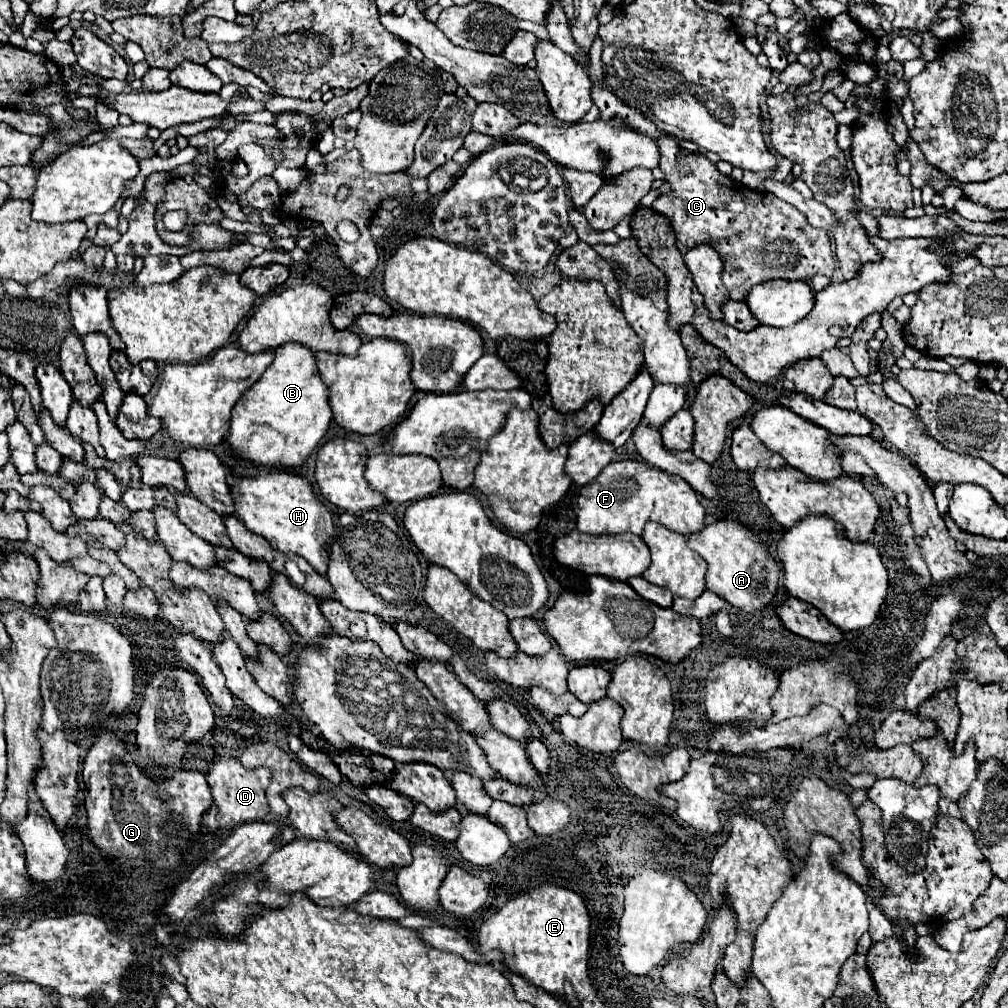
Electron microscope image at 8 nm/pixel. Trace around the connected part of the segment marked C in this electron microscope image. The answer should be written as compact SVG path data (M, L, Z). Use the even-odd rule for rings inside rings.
M668 135L668 139L662 139L662 143L660 143L660 147L662 147L662 159L660 159L660 169L662 169L662 171L664 171L664 173L666 173L666 181L668 181L668 183L670 183L670 185L672 185L672 191L670 191L670 193L666 193L666 195L660 195L660 197L658 197L658 199L656 199L656 201L654 201L654 203L652 203L652 207L650 207L650 209L652 209L652 211L656 211L656 213L660 213L660 215L664 215L664 217L666 217L666 219L668 219L668 221L670 221L670 227L672 227L672 229L674 229L674 233L676 233L676 239L678 239L678 241L680 241L680 243L684 243L684 245L686 245L686 247L692 247L692 245L700 245L700 243L708 243L708 245L712 245L712 247L714 247L714 249L716 249L716 251L718 251L718 253L720 253L720 255L722 255L722 259L724 259L724 271L722 271L722 281L724 281L724 285L726 285L726 289L728 289L728 293L730 293L730 299L734 299L734 301L744 301L744 299L746 299L746 297L748 297L748 293L750 293L750 289L752 289L752 287L754 287L754 285L758 285L758 283L764 283L764 281L770 281L770 279L778 279L778 277L780 277L780 279L798 279L798 281L810 281L810 279L812 279L812 277L814 277L814 275L826 275L826 277L832 277L832 271L834 271L834 257L832 257L832 243L830 243L830 237L828 237L828 235L826 235L826 233L824 233L824 231L822 231L822 229L814 229L814 227L812 227L812 225L810 225L810 223L808 223L808 221L806 221L806 217L804 217L804 215L802 215L802 213L800 213L800 211L798 211L798 209L796 209L796 207L792 207L792 205L790 205L790 203L786 203L786 201L782 201L782 199L778 199L778 197L776 197L776 195L774 195L774 193L770 193L770 191L764 191L764 193L760 193L760 191L752 191L752 189L750 189L750 197L742 197L742 203L740 203L740 205L742 205L742 207L740 207L740 205L738 205L738 203L736 203L736 205L734 205L734 203L728 203L728 197L732 197L732 195L734 195L734 193L742 193L742 191L744 191L744 193L748 193L748 191L746 191L746 189L744 189L744 187L738 187L738 185L736 185L736 183L734 183L734 181L732 181L732 179L730 179L730 177L726 177L726 175L722 175L722 173L720 173L720 171L718 171L718 169L716 169L716 165L714 165L714 163L710 163L710 161L708 161L708 159L706 159L706 157L704 157L704 155L702 155L702 153L690 153L690 155L682 155L682 153L680 153L680 147L678 147L678 143L676 143L676 139L674 139L674 137L670 137L670 135ZM774 241L782 241L782 243L788 243L788 245L790 245L790 247L796 247L796 263L794 263L794 265L778 265L778 267L774 267L774 265L766 265L766 263L770 263L770 253L774 253L774 251L768 251L768 249L766 249L766 247L764 247L764 245L766 245L766 243L774 243Z

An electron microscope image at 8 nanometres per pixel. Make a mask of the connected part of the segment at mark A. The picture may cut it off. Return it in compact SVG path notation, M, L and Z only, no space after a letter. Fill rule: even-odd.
M714 521L702 531L690 535L690 549L708 561L706 589L726 599L732 607L756 615L772 603L778 593L780 569L770 551L760 543L758 535L736 521Z

